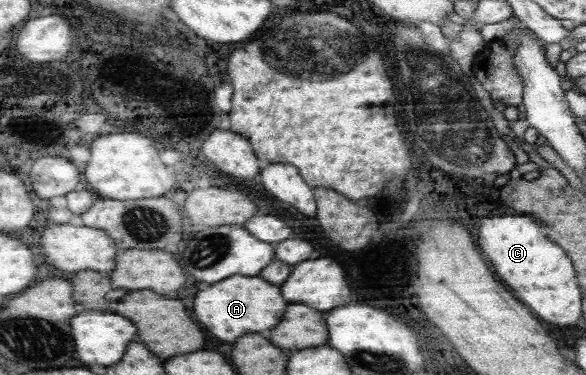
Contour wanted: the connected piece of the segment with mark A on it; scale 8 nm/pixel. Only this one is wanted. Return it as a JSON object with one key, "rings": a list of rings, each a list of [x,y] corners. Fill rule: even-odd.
{"rings":[[[231,276],[231,280],[221,280],[207,290],[197,292],[193,312],[195,320],[203,324],[215,338],[223,342],[235,342],[239,336],[247,332],[259,332],[263,336],[269,334],[275,324],[279,324],[283,312],[287,308],[287,300],[281,294],[281,288],[269,284],[259,276]]]}

